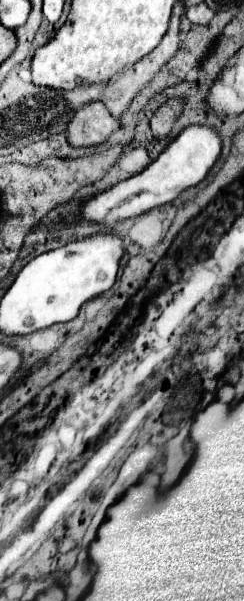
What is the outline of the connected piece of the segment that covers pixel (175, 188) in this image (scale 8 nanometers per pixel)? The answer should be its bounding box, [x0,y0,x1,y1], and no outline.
[76,125,222,229]

